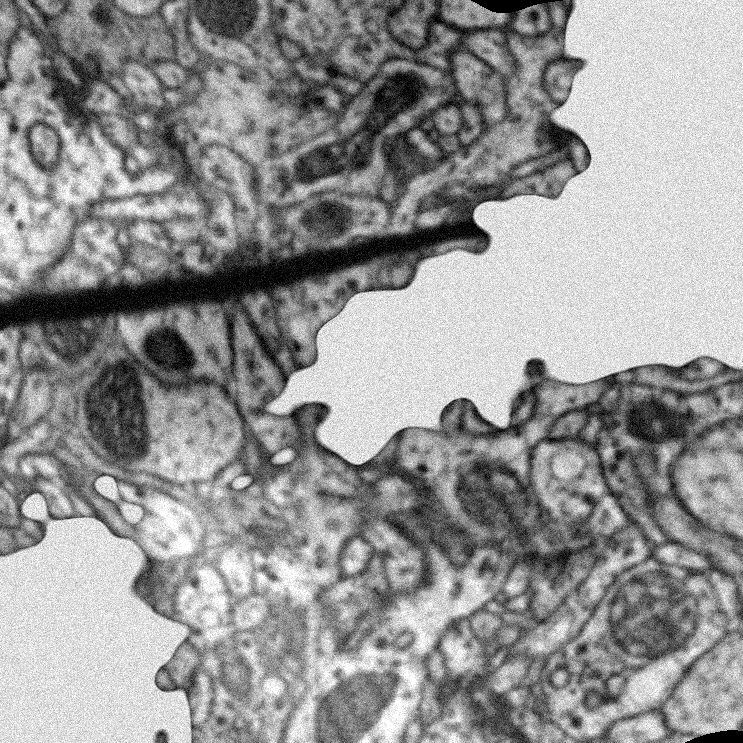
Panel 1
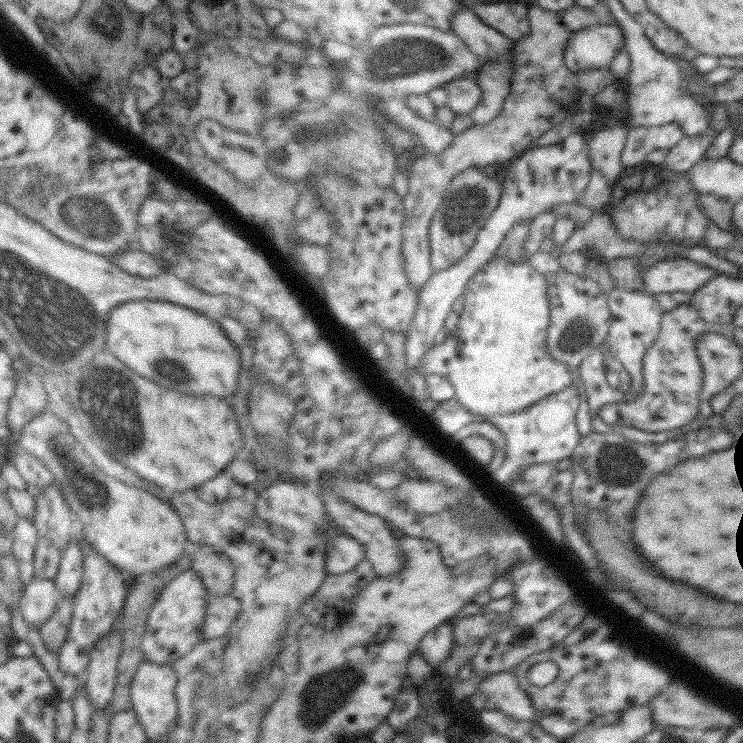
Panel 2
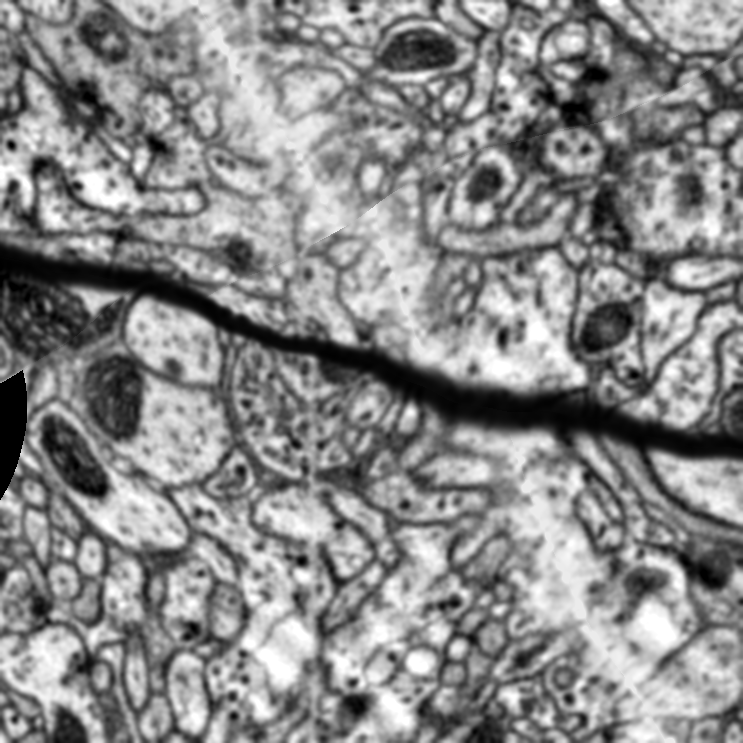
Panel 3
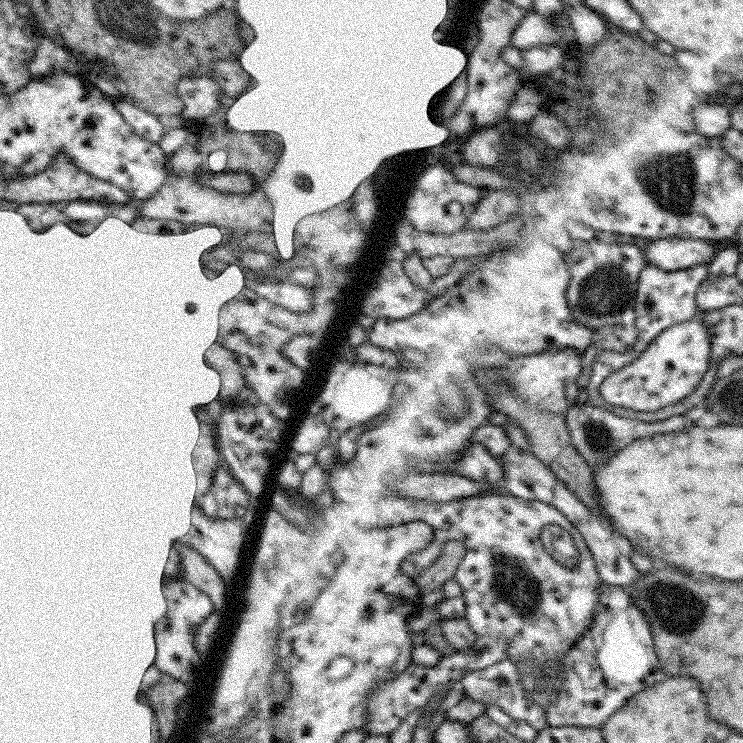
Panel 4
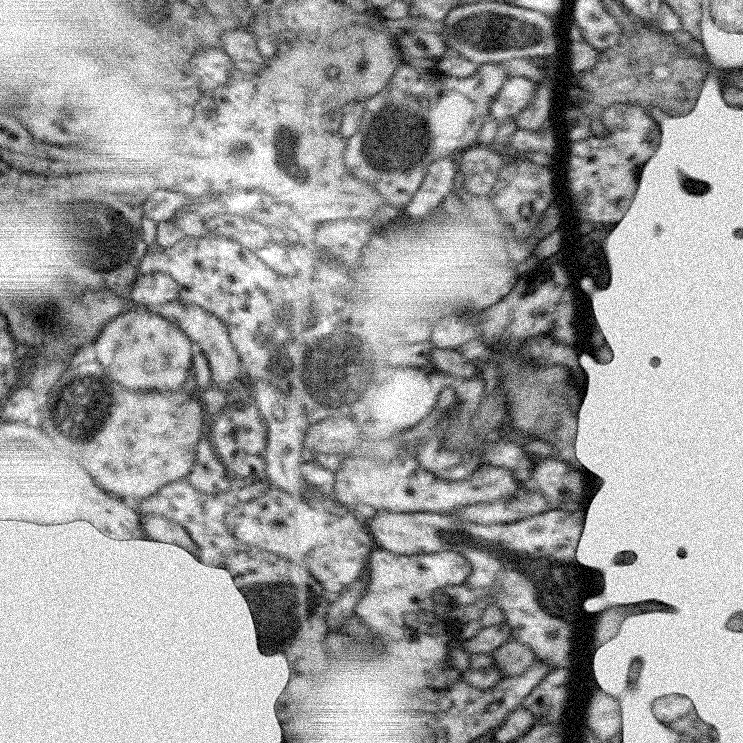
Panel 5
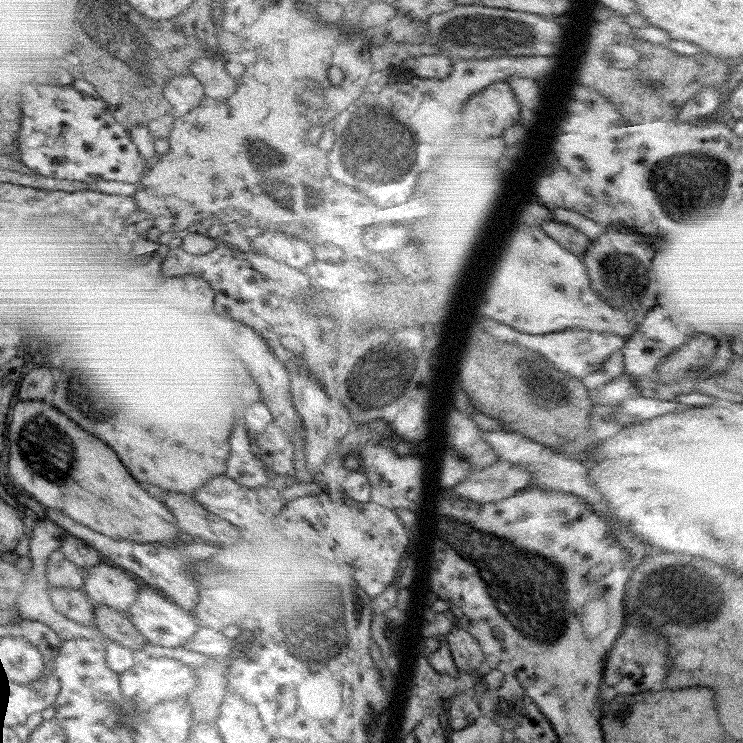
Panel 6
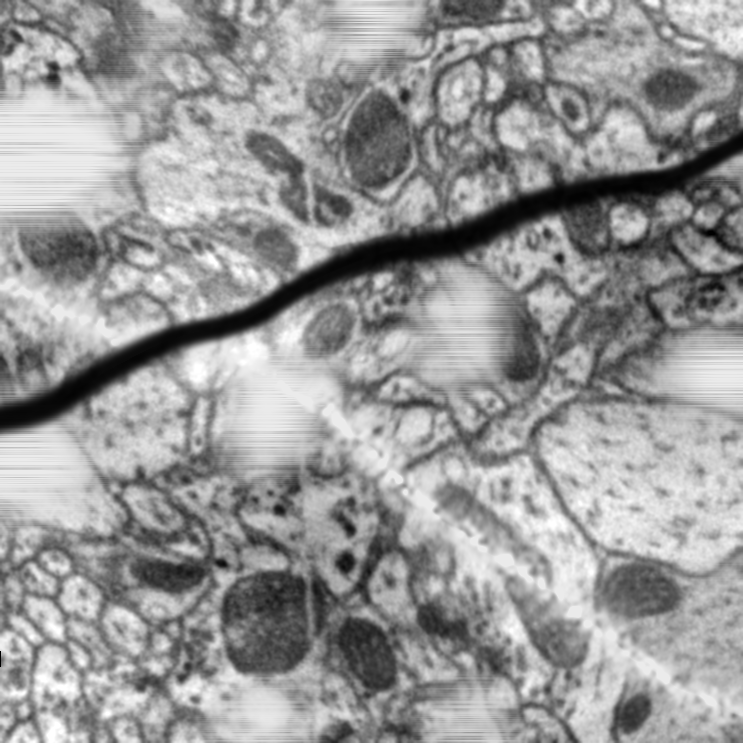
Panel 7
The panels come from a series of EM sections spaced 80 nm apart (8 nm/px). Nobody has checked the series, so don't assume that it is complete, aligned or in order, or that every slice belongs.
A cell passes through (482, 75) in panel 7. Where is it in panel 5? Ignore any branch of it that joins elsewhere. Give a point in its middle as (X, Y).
(520, 90)

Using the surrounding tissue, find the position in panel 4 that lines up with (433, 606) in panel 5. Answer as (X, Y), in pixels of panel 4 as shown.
(393, 581)

